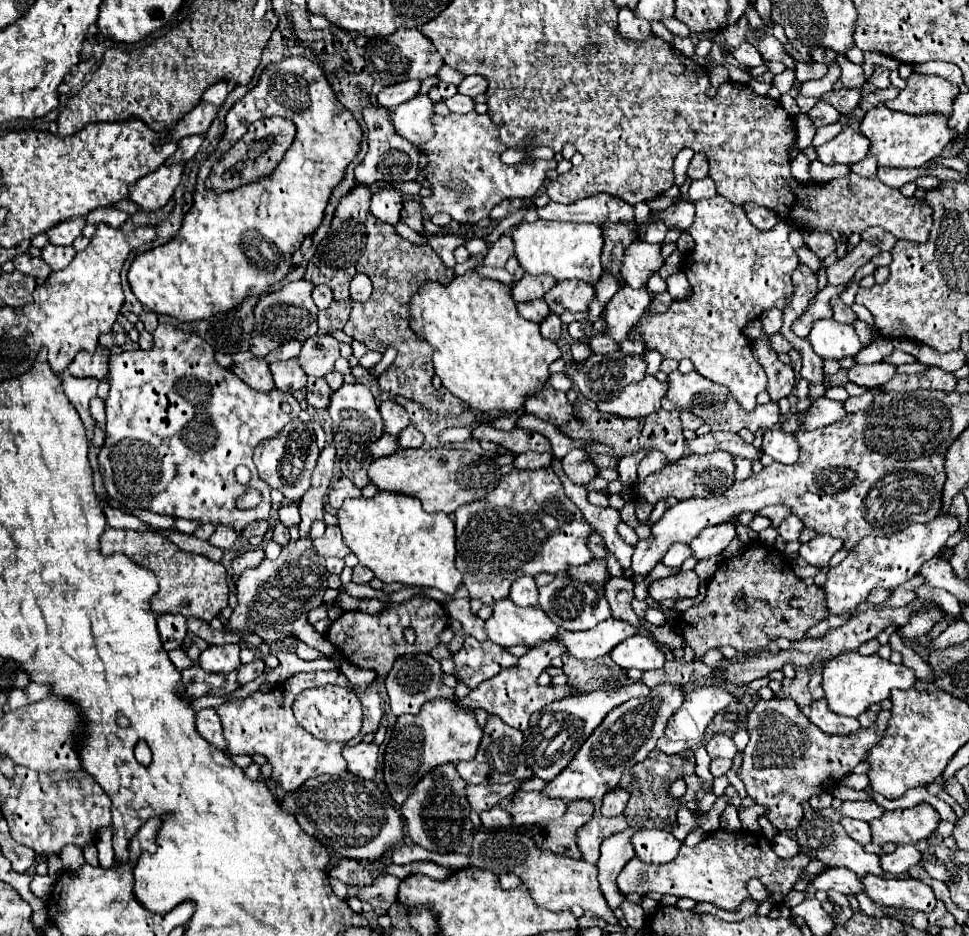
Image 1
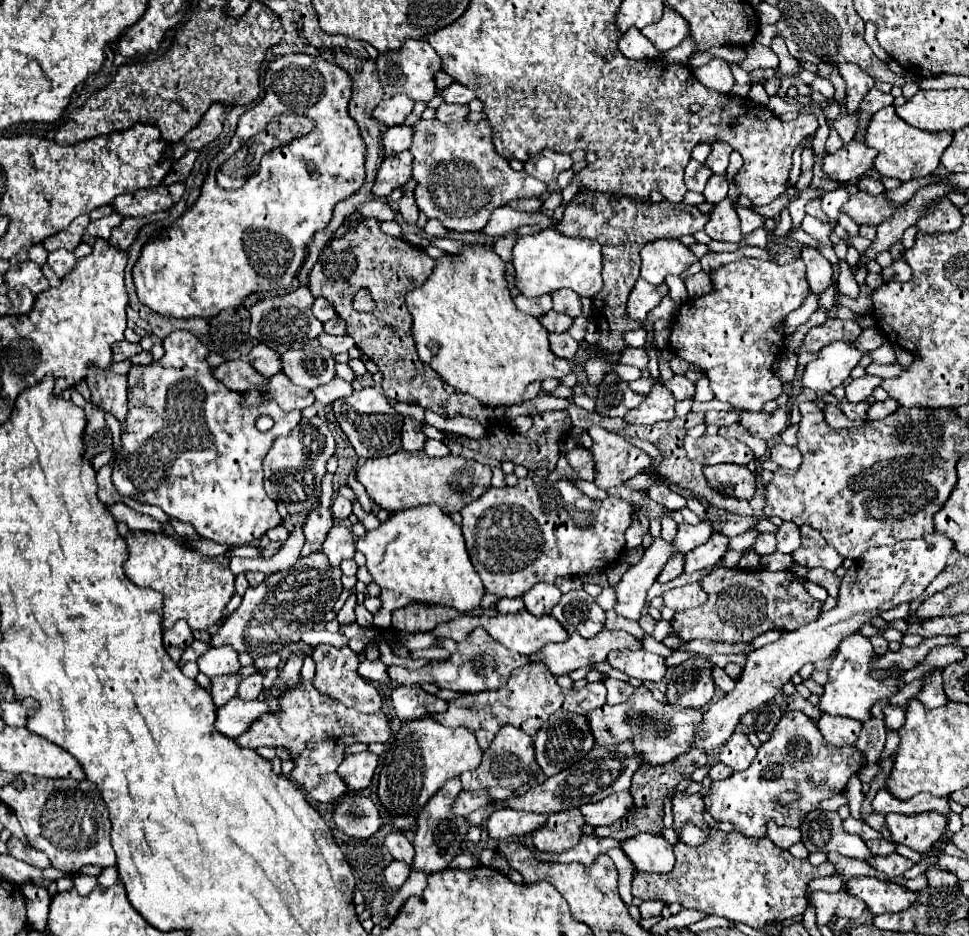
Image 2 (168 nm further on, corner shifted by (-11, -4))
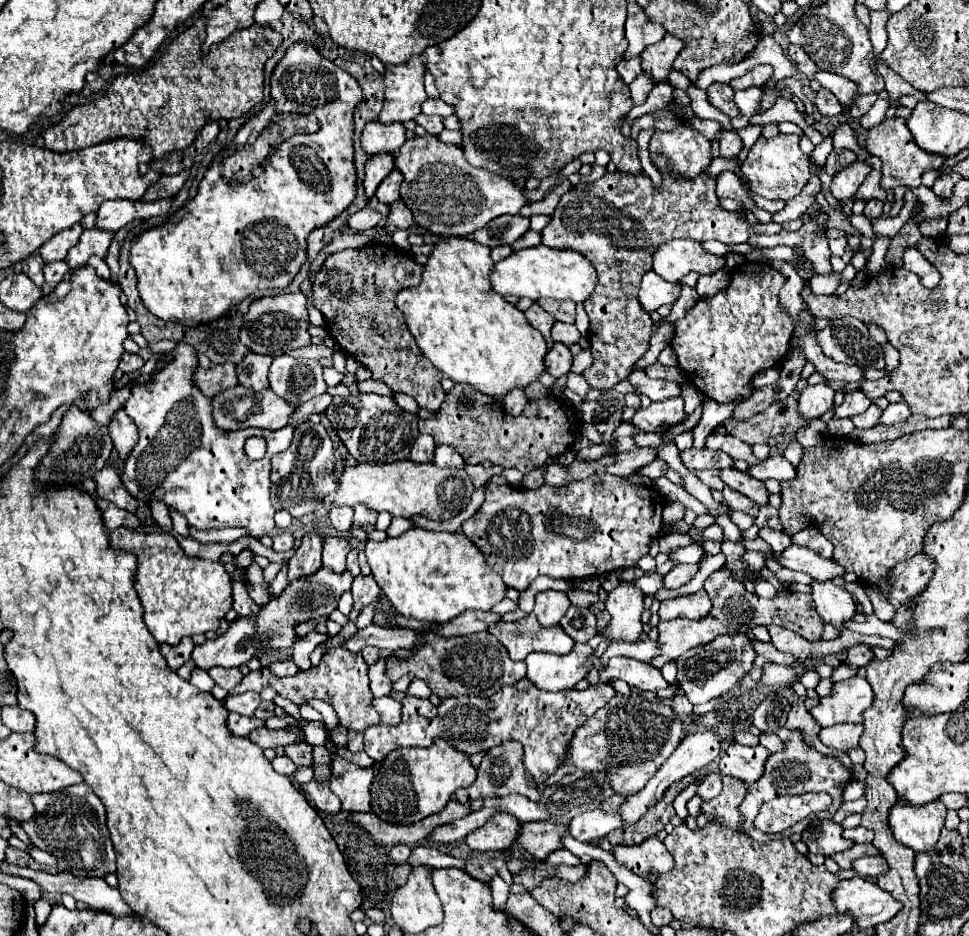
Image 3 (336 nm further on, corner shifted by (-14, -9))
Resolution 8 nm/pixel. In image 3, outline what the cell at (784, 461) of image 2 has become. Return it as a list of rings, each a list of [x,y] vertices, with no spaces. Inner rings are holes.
[[[775,455],[775,457],[769,457],[769,459],[757,463],[757,465],[751,465],[747,469],[747,473],[759,481],[767,481],[767,479],[789,481],[795,477],[795,467],[783,455]]]

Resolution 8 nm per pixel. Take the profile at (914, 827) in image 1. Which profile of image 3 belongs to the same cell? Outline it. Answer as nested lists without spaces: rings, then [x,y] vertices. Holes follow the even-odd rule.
[[[931,801],[923,807],[895,803],[889,811],[889,827],[899,843],[921,853],[937,843],[945,815],[947,807],[941,801]]]

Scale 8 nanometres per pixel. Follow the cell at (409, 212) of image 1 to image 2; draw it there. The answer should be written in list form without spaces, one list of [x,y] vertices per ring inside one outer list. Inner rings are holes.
[[[409,180],[404,184],[404,196],[400,200],[400,206],[398,206],[398,212],[400,216],[410,222],[410,224],[416,224],[418,222],[418,216],[420,216],[420,210],[416,206],[416,200],[414,200],[414,187],[417,183],[414,180]]]

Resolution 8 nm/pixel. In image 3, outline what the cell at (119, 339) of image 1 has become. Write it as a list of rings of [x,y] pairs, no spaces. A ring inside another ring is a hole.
[[[125,353],[123,357],[121,357],[121,361],[119,361],[119,369],[123,371],[123,373],[135,373],[135,371],[139,371],[141,367],[143,367],[143,359],[141,359],[141,355],[133,355],[133,353]]]

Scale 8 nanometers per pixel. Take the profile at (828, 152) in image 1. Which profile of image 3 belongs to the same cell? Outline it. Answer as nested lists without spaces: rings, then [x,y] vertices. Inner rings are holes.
[[[853,163],[851,167],[839,171],[835,177],[833,177],[833,183],[831,183],[831,193],[839,199],[839,201],[847,201],[847,199],[853,199],[853,195],[857,193],[857,189],[861,187],[861,183],[865,181],[865,177],[871,173],[871,167],[867,163]]]

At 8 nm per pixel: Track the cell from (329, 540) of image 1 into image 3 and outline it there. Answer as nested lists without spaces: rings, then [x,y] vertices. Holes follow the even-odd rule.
[[[325,537],[323,539],[323,565],[331,567],[335,573],[345,571],[345,557],[351,551],[347,539],[341,537]]]

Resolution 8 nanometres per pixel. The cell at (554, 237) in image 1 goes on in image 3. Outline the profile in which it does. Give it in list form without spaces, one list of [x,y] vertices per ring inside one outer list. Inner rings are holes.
[[[545,245],[511,253],[507,259],[493,265],[489,279],[493,291],[497,291],[499,295],[529,297],[533,301],[541,297],[551,297],[551,299],[573,301],[573,303],[583,303],[591,295],[597,283],[595,269],[583,255],[575,251],[555,251]]]

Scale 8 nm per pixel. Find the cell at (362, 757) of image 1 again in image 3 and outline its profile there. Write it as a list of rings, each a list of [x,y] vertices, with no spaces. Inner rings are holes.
[[[327,747],[327,751],[331,753],[331,759],[333,759],[331,763],[333,777],[329,781],[329,787],[335,795],[339,795],[341,811],[347,811],[347,813],[371,811],[369,787],[373,781],[373,769],[361,769],[353,765],[351,761],[337,755],[335,747]]]

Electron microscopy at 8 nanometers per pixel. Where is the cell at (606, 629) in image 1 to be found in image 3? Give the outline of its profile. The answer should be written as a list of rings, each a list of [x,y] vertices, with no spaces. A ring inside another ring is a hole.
[[[575,643],[569,655],[547,655],[531,653],[527,655],[527,679],[541,691],[565,691],[581,681],[591,669],[589,645]]]

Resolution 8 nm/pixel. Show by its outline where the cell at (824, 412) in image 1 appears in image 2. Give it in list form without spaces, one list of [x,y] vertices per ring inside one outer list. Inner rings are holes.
[[[840,402],[840,410],[844,412],[846,418],[850,420],[866,420],[866,412],[868,412],[868,402]]]

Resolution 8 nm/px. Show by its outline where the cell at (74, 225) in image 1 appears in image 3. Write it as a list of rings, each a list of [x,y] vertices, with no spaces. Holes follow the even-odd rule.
[[[75,223],[75,227],[63,229],[57,235],[53,235],[47,243],[43,243],[43,247],[39,249],[39,255],[45,263],[53,263],[53,261],[63,261],[67,251],[79,241],[79,235],[83,233],[83,227],[79,223]]]

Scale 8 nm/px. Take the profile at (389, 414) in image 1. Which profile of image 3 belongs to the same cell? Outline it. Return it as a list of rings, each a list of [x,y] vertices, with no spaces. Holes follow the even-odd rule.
[[[419,435],[415,441],[415,447],[411,449],[411,461],[415,463],[431,463],[433,461],[433,453],[435,453],[435,441],[431,435]]]

